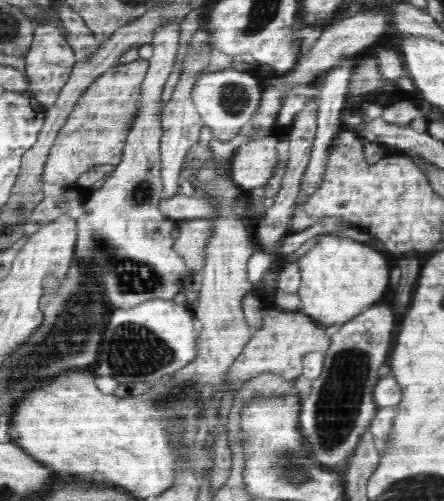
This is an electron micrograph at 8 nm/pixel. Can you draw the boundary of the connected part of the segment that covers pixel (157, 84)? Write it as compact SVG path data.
M174 21L157 27L157 31L153 33L153 41L151 41L153 55L148 59L148 72L141 87L141 105L127 136L125 147L122 149L121 161L99 189L87 194L84 202L85 215L76 220L79 239L77 239L75 255L79 261L93 265L95 271L101 275L105 295L111 307L127 309L152 299L172 300L174 295L187 287L191 279L191 273L188 273L183 258L172 250L177 221L165 217L158 208L158 203L163 199L163 184L160 176L161 117L163 115L160 99L165 82L176 63L180 45L179 34L180 24Z

